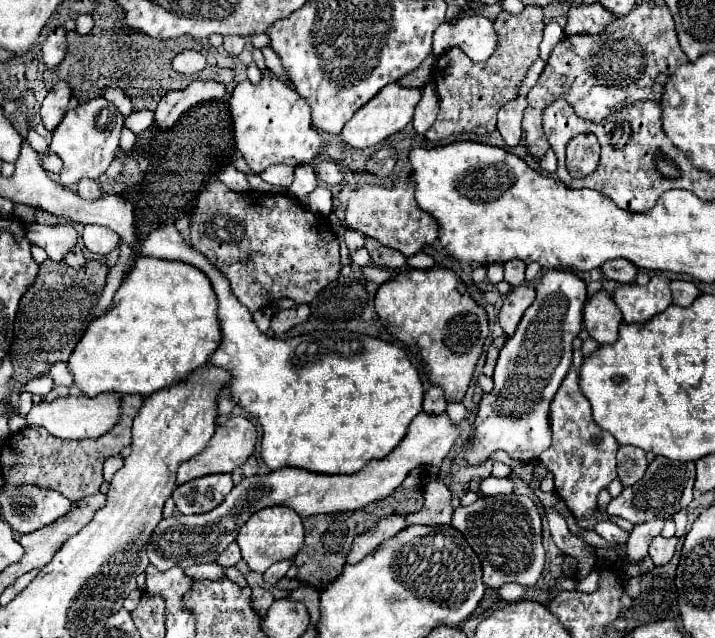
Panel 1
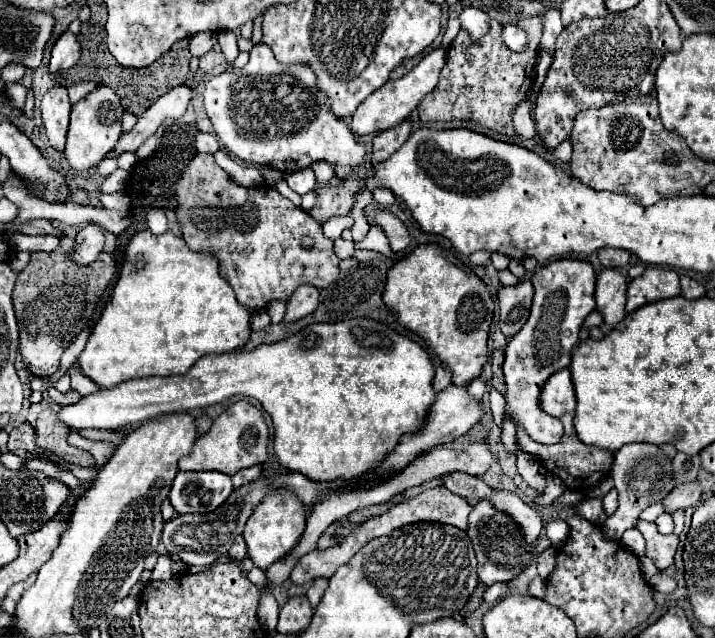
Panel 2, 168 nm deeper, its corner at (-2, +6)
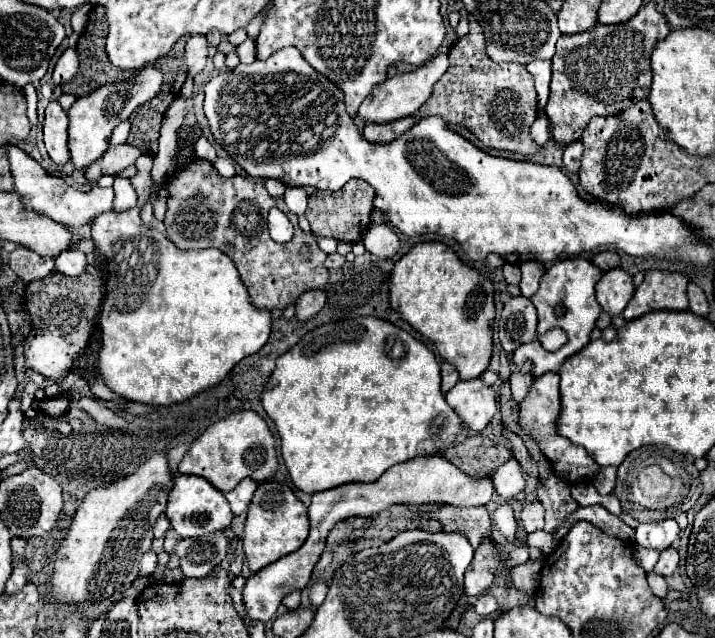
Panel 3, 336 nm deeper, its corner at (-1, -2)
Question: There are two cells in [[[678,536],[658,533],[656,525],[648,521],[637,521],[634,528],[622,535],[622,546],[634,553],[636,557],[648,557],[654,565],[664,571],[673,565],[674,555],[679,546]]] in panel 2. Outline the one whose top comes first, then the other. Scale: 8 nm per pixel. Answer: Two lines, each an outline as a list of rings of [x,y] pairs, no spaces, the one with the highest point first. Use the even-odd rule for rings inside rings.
[[[643,520],[637,521],[634,528],[642,533],[644,540],[646,540],[645,556],[652,560],[660,571],[664,571],[673,565],[674,555],[679,546],[679,538],[674,532],[671,535],[658,533],[654,523]]]
[[[631,528],[622,535],[622,546],[626,547],[626,550],[634,553],[636,557],[645,557],[646,554],[646,540],[642,533],[639,533],[637,529]]]

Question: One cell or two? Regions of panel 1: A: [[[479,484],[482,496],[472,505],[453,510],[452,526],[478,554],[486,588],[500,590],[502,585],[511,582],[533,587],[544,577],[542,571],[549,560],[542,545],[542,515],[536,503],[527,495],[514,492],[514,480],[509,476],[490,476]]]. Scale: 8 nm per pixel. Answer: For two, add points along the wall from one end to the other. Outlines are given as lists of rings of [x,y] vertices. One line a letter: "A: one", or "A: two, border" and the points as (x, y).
A: two, border (513, 492), (506, 495), (482, 496)

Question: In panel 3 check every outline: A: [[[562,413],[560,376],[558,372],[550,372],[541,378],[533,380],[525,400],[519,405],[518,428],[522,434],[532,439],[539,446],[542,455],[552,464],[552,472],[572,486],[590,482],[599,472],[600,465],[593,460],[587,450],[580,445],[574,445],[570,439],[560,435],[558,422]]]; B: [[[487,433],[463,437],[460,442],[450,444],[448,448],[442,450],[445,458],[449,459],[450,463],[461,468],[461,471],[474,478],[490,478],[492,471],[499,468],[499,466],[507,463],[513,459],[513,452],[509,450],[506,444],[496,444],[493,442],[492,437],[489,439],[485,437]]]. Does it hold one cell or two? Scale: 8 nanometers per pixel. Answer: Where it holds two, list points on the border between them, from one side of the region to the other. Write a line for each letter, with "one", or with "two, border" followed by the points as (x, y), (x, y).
A: one
B: one

